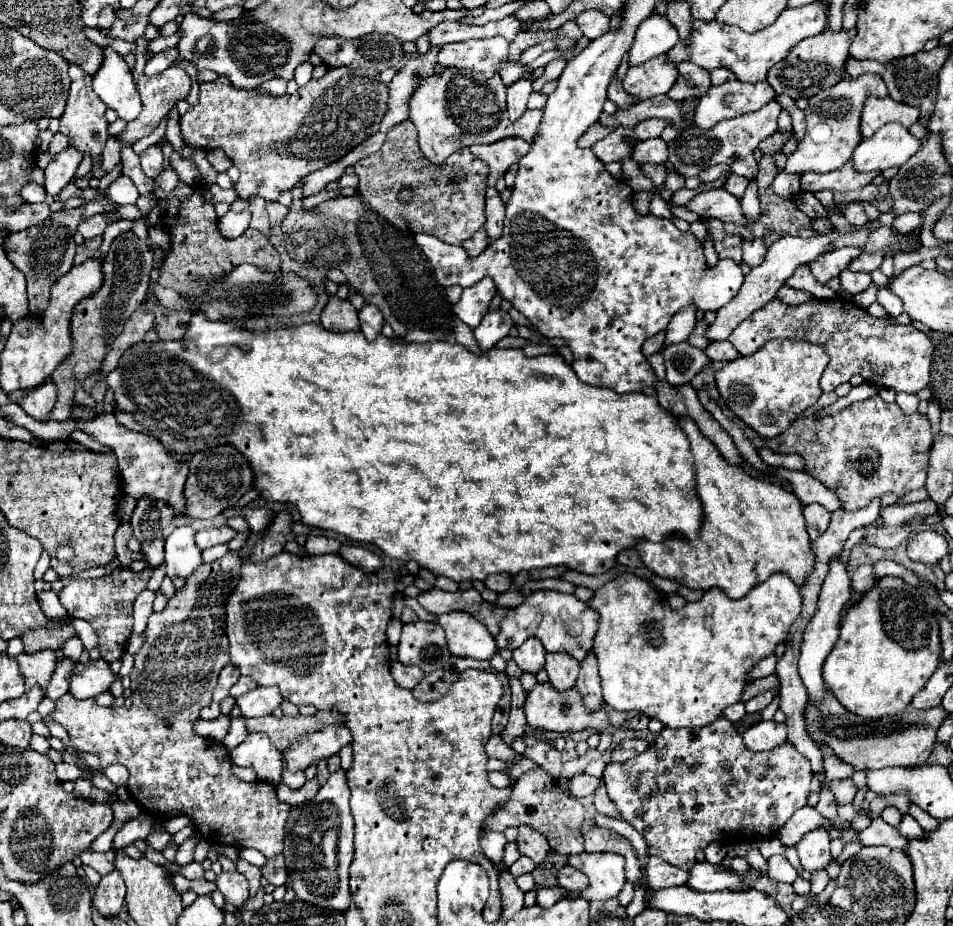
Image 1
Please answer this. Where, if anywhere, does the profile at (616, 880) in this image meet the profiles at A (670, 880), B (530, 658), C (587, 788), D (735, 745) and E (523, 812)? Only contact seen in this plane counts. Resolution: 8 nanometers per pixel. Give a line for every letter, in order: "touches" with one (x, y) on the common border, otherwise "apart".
A: apart
B: apart
C: apart
D: apart
E: touches (576, 853)

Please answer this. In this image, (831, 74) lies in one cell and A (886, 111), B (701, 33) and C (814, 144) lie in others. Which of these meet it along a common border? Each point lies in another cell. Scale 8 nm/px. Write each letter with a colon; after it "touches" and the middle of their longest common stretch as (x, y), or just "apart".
A: apart
B: touches (791, 48)
C: touches (826, 88)

